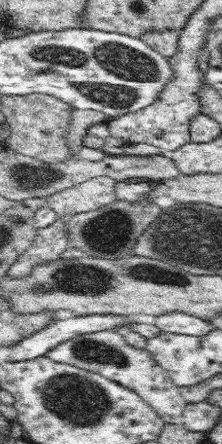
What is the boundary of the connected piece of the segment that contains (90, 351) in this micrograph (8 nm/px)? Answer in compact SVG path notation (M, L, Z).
M105 329L70 337L69 340L48 350L44 357L51 362L91 371L116 382L138 394L150 406L151 411L157 413L163 424L181 424L181 411L186 403L181 398L179 387L170 380L162 366L151 360L143 349L128 345L121 332Z

